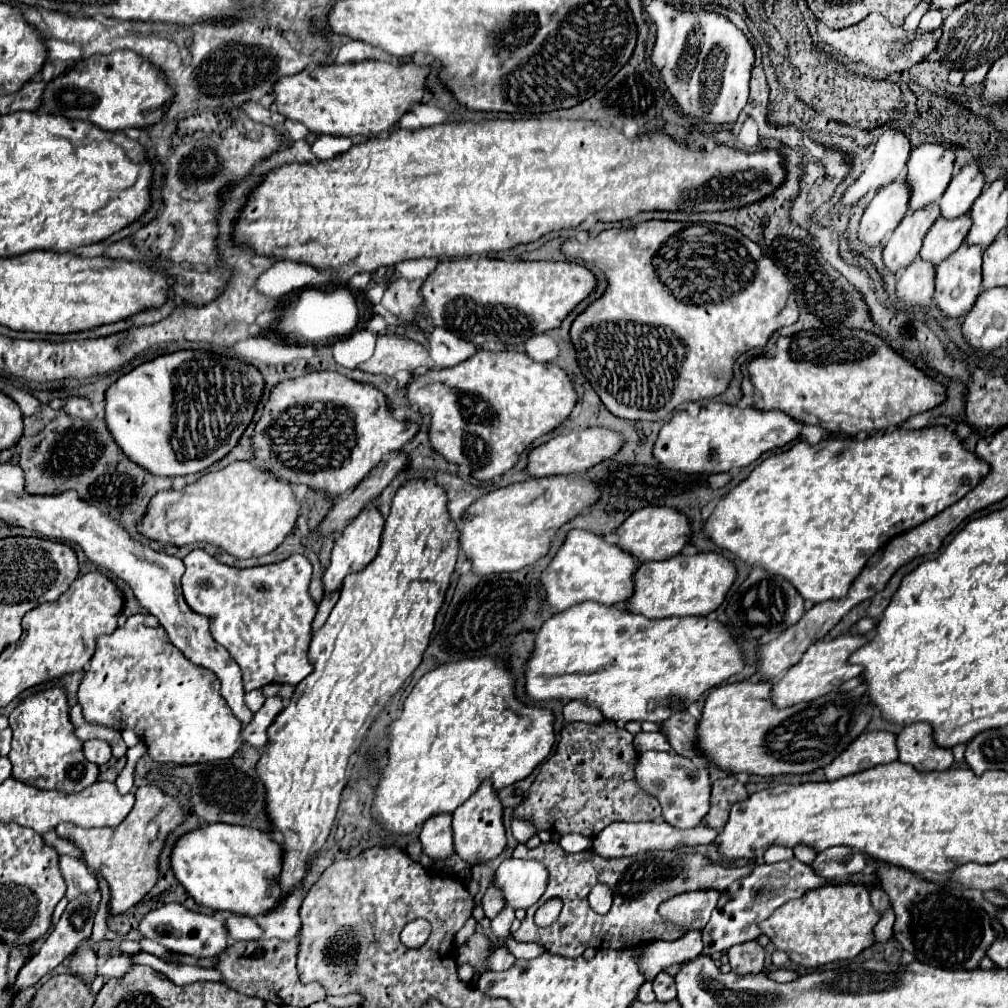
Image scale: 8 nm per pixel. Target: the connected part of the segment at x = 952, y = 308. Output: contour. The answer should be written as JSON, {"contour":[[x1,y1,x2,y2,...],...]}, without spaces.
{"contour":[[962,243,958,251,954,251,948,259,944,259,936,267,936,289,934,289,934,305,942,309,942,313,950,319,962,319,974,305,976,297,980,295,982,283,982,247]]}

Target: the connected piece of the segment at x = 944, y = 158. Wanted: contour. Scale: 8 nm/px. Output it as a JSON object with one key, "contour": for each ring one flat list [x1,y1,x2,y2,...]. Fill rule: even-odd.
{"contour":[[924,143,910,153,906,183,910,189,908,209,918,211,936,203,946,191,954,169,954,153,942,145]]}

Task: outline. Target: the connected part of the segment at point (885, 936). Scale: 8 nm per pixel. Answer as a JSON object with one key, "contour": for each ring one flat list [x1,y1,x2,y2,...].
{"contour":[[890,909,874,927,874,937,876,937,874,943,886,943,888,939,892,939,892,935,894,935,892,927,894,927,894,911]]}

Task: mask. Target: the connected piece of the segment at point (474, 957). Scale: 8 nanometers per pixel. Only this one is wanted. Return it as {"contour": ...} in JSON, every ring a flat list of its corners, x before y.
{"contour":[[474,933,466,941,466,945,456,949,456,957,458,957,458,963,472,963,478,969,478,973,482,973,484,971,484,957,488,955,490,949,494,949,490,939,482,933]]}

